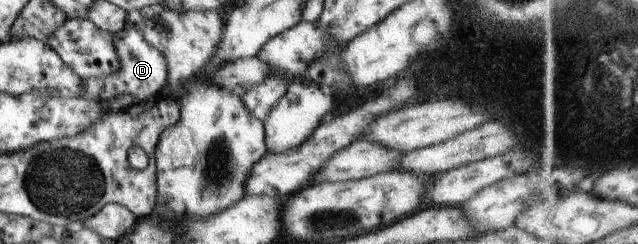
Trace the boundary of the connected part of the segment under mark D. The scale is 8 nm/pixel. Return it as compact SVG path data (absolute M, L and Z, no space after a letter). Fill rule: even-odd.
M134 27L120 29L111 35L119 67L111 75L81 79L79 96L76 97L101 102L121 94L129 94L140 102L158 96L158 92L167 82L168 74L163 56Z

